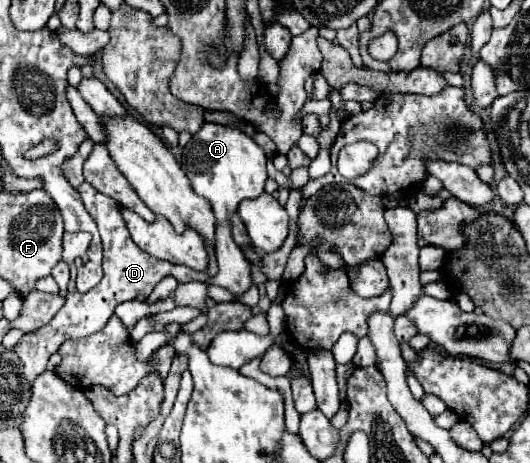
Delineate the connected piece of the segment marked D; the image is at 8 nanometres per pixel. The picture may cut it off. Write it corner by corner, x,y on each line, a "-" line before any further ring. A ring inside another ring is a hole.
87,181
79,185
79,195
83,199
83,205
87,209
87,213
91,215
91,219
97,223
99,233
101,233
101,243
103,243
103,281
93,287
89,293
79,293
75,287
75,275
73,275
73,263
69,263
69,257
63,257
63,261
69,265
71,269
71,281
69,281
69,295
65,305
59,309
59,313
41,329
23,335
19,347
17,347
17,357
23,363
23,375
29,381
29,385
33,385
35,377
39,373
47,371
47,361
49,355
55,353
59,349
59,345
65,339
79,339
79,337
87,337
91,333
97,333
105,327
107,319
113,315
113,309
123,303
123,301
131,301
137,295
149,295
153,291
153,287
163,279
163,277
175,277
177,283
189,283
189,281
209,281
211,277
215,277
215,269
217,269
217,261
213,255
213,245
203,239
205,249
209,253
209,267
205,271
195,271
191,267
185,265
175,265
171,261
161,261
161,259
153,259
149,257
143,249
139,249
133,239
129,237
129,231
125,227
125,221
119,213
119,205
113,203
111,197
99,193
97,189
93,189
93,185
89,185

